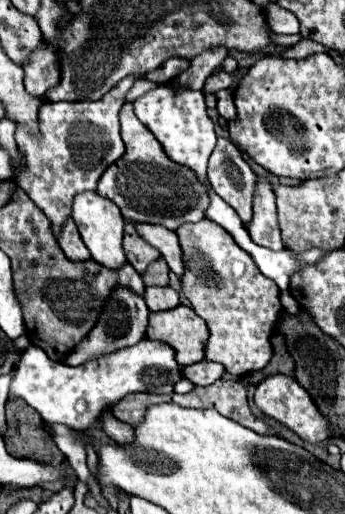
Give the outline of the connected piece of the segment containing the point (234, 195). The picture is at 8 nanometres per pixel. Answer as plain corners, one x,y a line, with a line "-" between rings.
217,138
217,146
209,158
209,182
245,224
251,222
251,200
257,176
229,138

